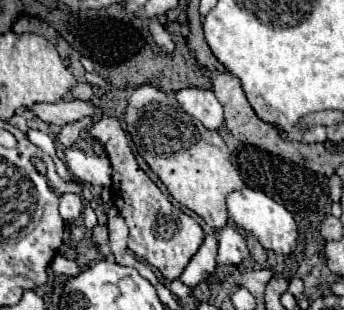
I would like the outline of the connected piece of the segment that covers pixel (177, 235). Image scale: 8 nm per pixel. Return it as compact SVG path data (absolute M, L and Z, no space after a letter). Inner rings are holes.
M103 117L95 125L91 125L89 135L105 147L105 153L113 167L113 185L111 195L125 217L129 227L129 249L139 257L145 259L149 265L157 267L167 281L179 279L191 257L197 253L199 245L205 239L201 225L181 209L173 207L173 203L161 193L161 189L145 175L145 171L135 161L127 135L115 117Z

